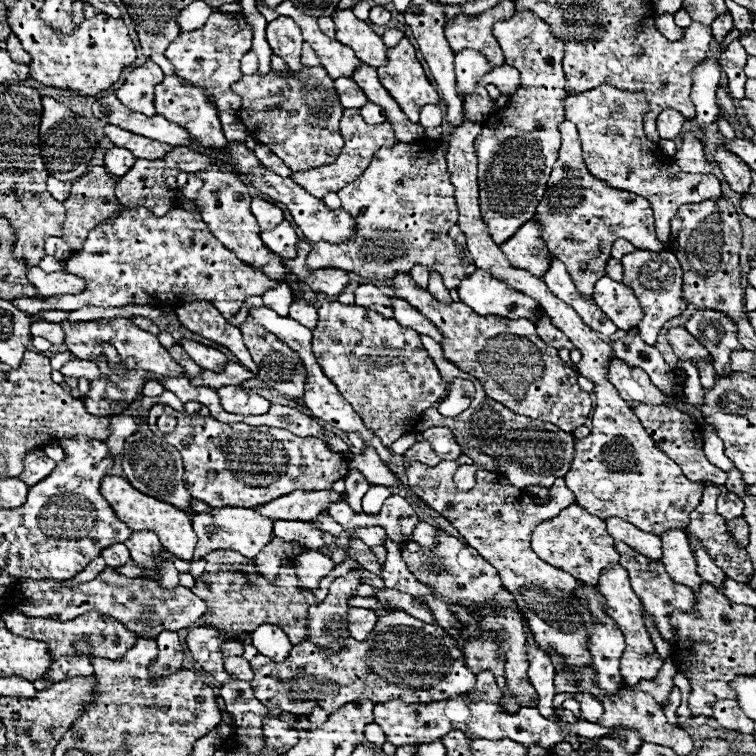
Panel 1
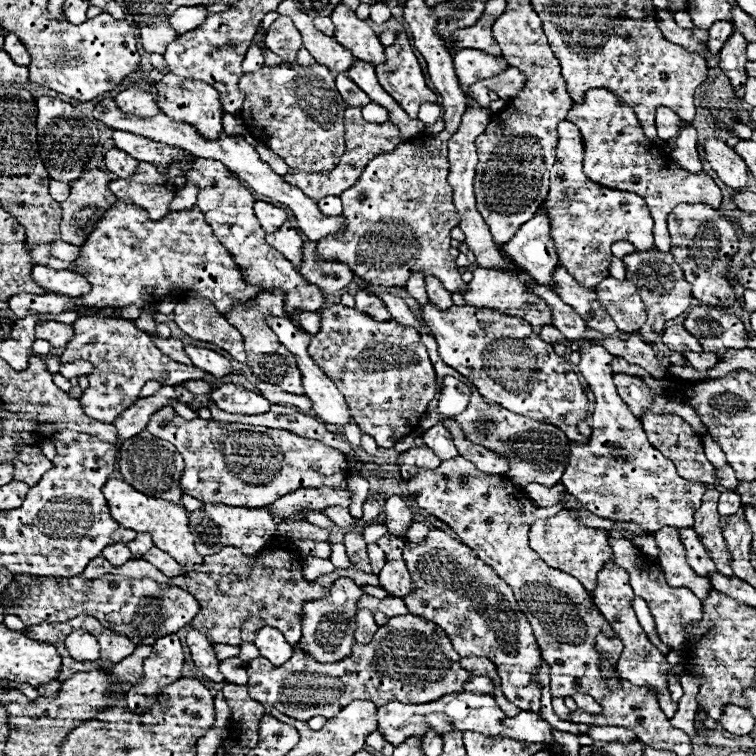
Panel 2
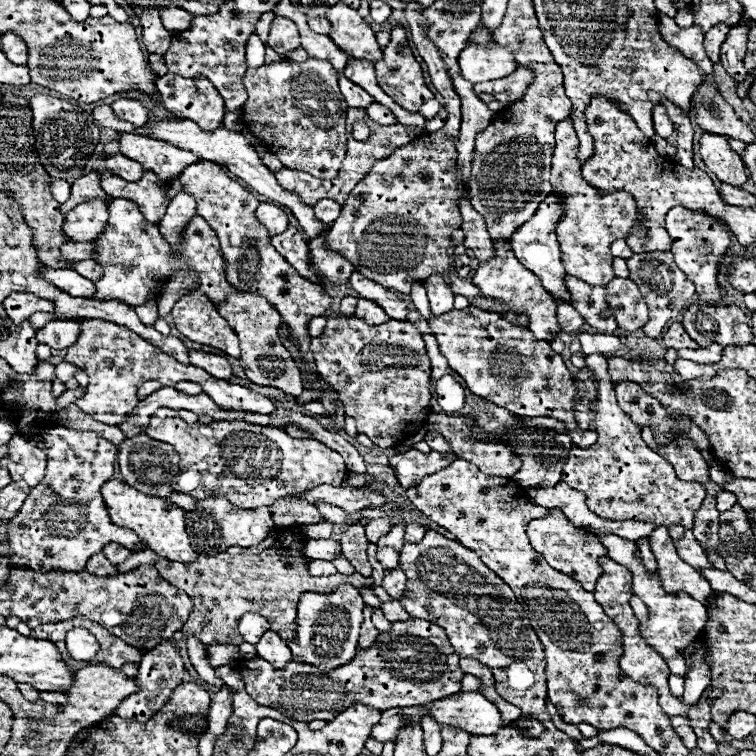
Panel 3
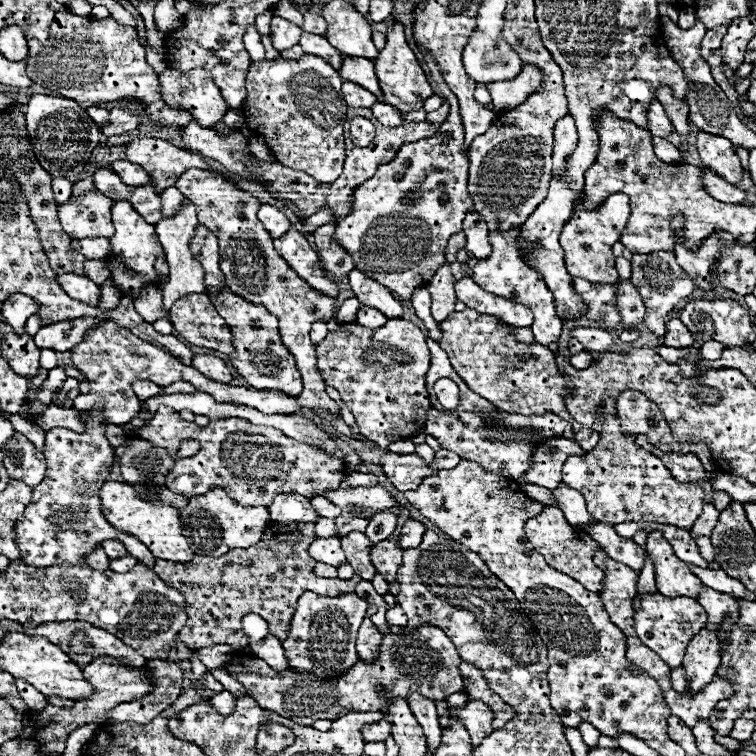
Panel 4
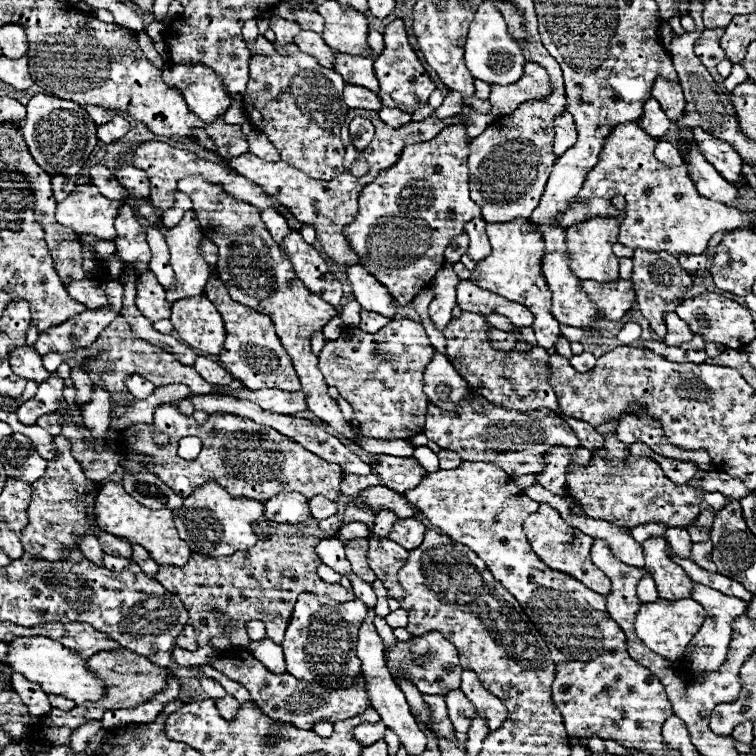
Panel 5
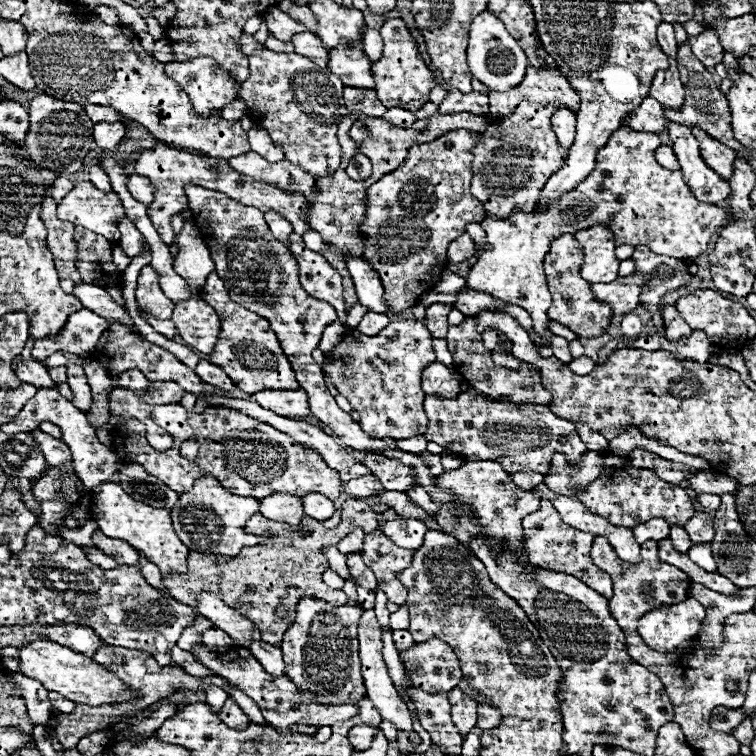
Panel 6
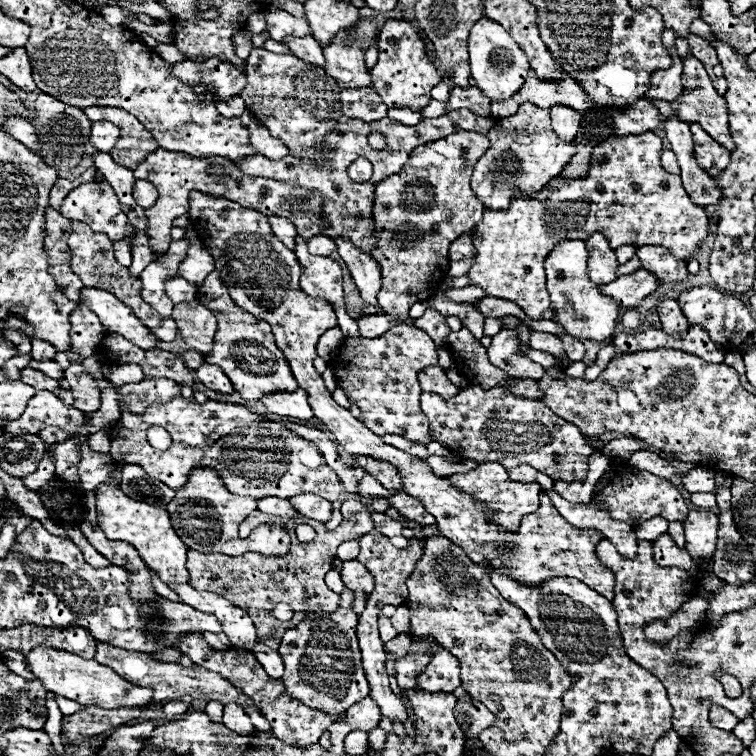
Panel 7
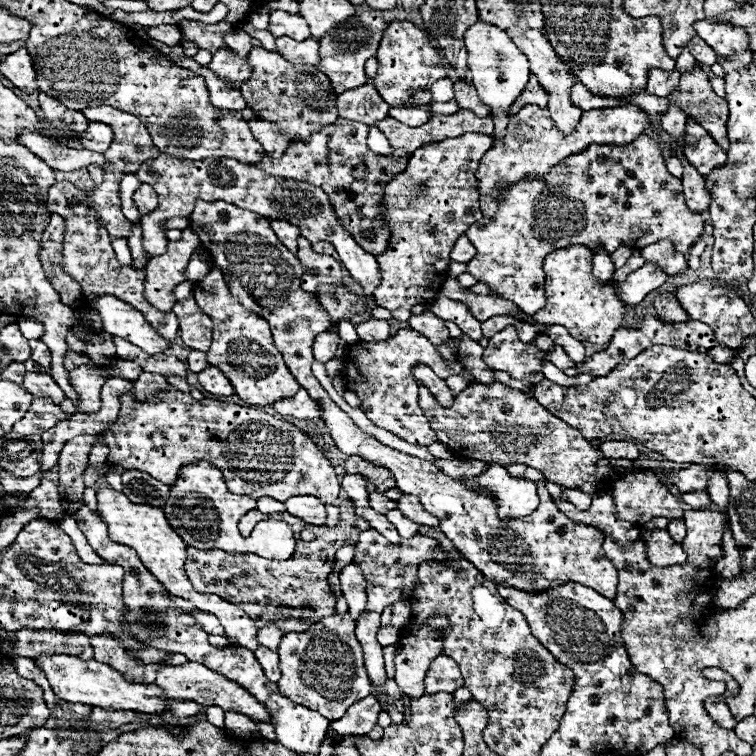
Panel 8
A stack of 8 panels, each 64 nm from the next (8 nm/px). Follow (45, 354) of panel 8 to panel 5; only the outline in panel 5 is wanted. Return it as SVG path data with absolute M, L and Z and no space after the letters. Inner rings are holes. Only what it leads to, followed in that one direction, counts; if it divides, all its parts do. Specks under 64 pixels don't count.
M118 280L104 282L102 290L110 298L110 308L86 310L80 316L68 318L64 324L46 330L34 344L36 352L44 356L46 352L64 354L76 348L88 348L98 338L98 332L102 332L102 328L106 328L106 324L110 324L122 308L122 284Z

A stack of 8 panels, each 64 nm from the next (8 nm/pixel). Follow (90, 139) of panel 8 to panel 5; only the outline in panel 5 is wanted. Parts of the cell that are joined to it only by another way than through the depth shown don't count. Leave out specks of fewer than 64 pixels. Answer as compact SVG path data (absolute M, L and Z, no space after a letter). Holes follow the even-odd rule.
M114 116L108 124L98 126L98 140L102 144L112 144L120 140L128 130L130 130L130 124L122 116Z

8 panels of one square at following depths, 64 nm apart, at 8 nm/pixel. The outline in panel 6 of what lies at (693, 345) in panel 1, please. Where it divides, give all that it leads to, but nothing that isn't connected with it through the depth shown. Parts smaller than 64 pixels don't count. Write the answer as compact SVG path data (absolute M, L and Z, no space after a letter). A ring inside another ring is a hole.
M674 304L662 306L662 320L664 320L664 334L668 340L678 340L692 332L692 328L682 320L682 316L678 316L678 310L674 308Z

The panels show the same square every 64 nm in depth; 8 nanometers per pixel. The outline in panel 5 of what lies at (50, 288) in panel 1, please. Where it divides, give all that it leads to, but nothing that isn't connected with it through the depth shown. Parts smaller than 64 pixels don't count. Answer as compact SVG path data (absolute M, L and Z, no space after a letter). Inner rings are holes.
M76 280L76 282L70 282L66 286L66 290L68 290L68 294L74 300L78 300L80 304L86 304L86 308L98 310L98 308L104 308L104 306L110 304L108 298L106 298L106 294L104 294L104 290L94 280Z

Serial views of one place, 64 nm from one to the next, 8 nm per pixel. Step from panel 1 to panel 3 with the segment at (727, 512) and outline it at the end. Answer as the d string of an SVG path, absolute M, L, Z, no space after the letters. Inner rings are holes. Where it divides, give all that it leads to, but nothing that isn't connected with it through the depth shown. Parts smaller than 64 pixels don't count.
M720 492L720 494L716 494L716 506L718 506L720 512L726 512L734 504L736 504L736 496L732 492Z

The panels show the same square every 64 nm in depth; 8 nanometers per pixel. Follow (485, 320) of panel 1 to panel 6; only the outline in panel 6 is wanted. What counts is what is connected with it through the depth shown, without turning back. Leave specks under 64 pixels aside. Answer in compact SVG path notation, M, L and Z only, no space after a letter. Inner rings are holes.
M472 316L464 318L464 322L460 326L450 326L448 336L448 350L454 356L454 370L472 386L478 388L482 394L486 396L494 396L494 398L510 398L514 404L550 404L552 396L550 392L540 384L540 372L528 370L526 364L522 364L522 368L518 372L496 366L490 358L490 350L484 348L482 344L482 336L476 332L476 320ZM576 424L576 430L578 430L582 442L588 446L588 450L596 450L596 452L598 450L608 450L608 440L602 434L592 432L590 428L586 428L582 424Z

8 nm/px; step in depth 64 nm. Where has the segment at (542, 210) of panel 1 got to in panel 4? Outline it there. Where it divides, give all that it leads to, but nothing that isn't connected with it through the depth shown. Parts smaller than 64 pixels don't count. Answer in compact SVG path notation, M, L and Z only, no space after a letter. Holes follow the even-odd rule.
M564 116L562 120L556 122L556 128L554 128L554 152L552 152L552 172L558 174L564 170L566 166L566 158L568 154L576 148L578 144L578 132L576 132L576 126L574 126L574 120L572 116ZM626 194L610 196L598 210L584 210L582 202L576 200L570 220L566 222L560 244L566 252L566 268L574 278L586 278L596 284L614 284L618 280L618 272L614 268L614 254L612 244L620 240L624 226L630 216L630 200Z

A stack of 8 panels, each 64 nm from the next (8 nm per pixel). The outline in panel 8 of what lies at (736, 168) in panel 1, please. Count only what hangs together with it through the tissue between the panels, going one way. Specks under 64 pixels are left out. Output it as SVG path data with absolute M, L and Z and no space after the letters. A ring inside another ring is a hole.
M688 118L686 144L682 148L682 154L702 174L710 174L714 168L718 168L726 162L726 152L722 152L722 148L718 148L718 144L712 140L712 136L694 118Z

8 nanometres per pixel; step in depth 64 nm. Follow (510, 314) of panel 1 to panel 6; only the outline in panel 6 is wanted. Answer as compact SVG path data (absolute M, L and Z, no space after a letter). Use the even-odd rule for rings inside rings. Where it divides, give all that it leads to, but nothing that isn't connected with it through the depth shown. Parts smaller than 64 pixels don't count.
M626 126L618 128L606 146L602 146L596 154L596 168L590 172L590 176L574 188L574 192L566 192L560 200L550 204L544 212L538 212L538 204L534 212L514 212L514 216L498 218L498 216L486 216L480 224L486 232L486 246L480 248L480 256L474 262L470 274L468 274L468 288L474 288L478 292L486 292L498 300L504 300L508 304L516 304L530 312L534 330L544 338L552 338L552 332L546 328L550 322L548 308L550 308L550 292L548 292L547 280L543 262L554 236L562 234L574 234L582 228L592 228L594 224L606 224L610 232L614 234L616 246L630 244L630 246L648 246L656 254L666 254L672 258L696 258L706 252L706 244L710 242L710 236L726 226L730 222L730 214L726 208L698 202L690 188L682 180L682 172L670 172L662 168L656 162L656 150L660 146L658 134L646 134L646 132L634 132Z

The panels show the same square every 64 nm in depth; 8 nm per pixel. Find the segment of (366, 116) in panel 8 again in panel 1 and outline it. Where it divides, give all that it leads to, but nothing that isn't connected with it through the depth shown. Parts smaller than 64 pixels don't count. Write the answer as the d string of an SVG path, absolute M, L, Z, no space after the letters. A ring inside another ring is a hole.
M350 78L336 80L336 92L338 92L340 102L342 102L344 108L362 108L368 102L366 94Z

